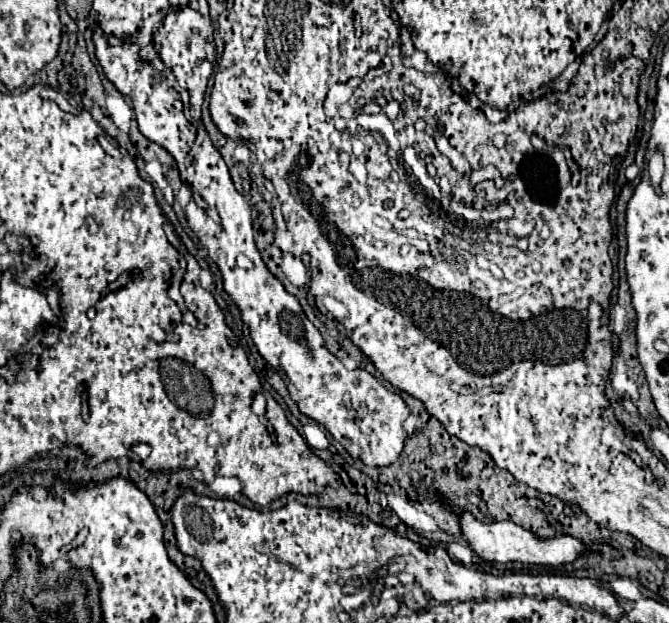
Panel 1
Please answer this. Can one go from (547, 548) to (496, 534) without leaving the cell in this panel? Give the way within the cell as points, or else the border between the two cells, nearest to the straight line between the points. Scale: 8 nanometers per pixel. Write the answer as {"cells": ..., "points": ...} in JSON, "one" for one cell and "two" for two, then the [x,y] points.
{"cells":"one","points":[[521,542]]}

